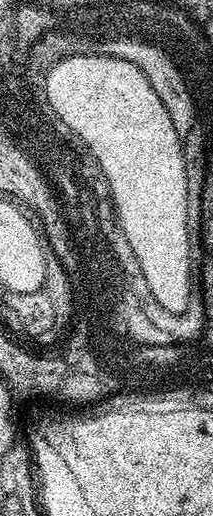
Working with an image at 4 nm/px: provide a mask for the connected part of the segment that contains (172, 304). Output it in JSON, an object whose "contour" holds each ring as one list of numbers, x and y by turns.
{"contour":[[69,55,60,58,48,72,47,90,53,110,80,137,100,166,108,182,115,215,157,303,165,308,165,312,185,312,193,292,192,231,187,230,189,194,181,186,179,146,173,144,171,122,165,120,165,104,157,100,157,92,153,92,149,80,145,80,145,72,141,72,137,64,111,55]]}

